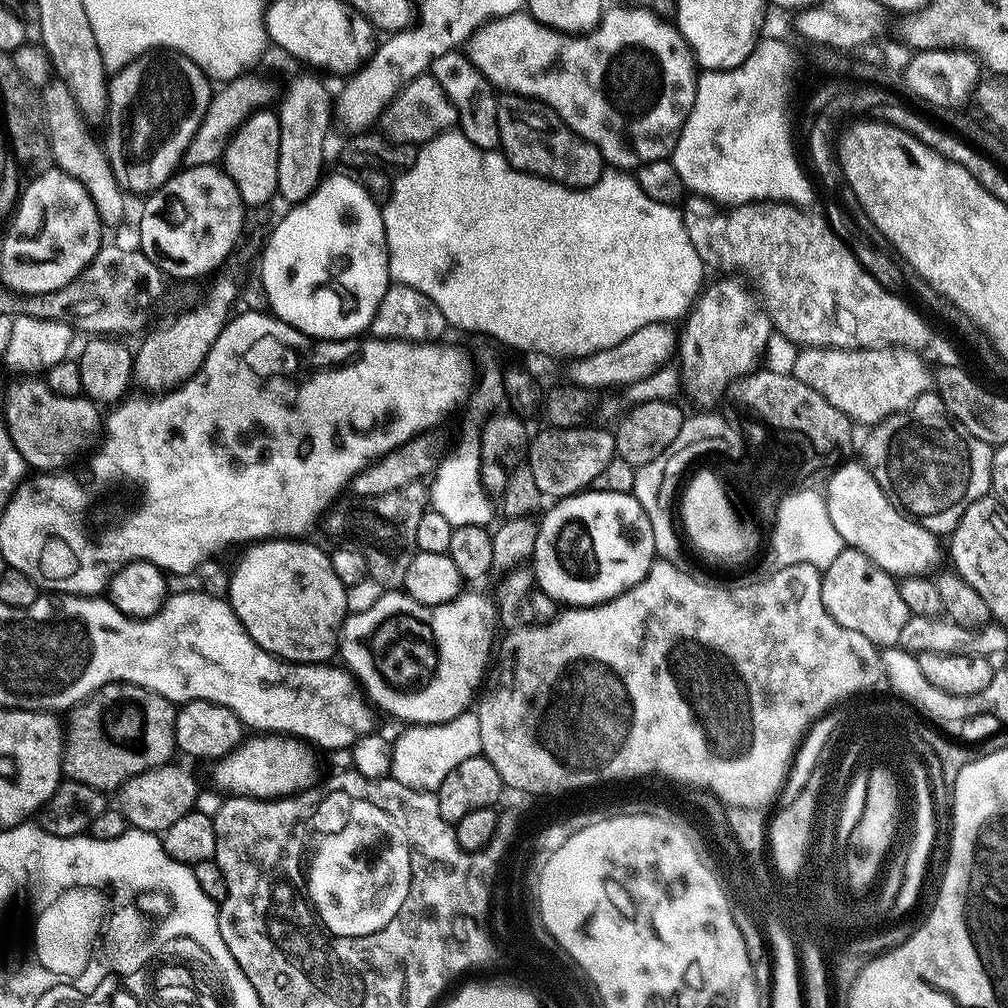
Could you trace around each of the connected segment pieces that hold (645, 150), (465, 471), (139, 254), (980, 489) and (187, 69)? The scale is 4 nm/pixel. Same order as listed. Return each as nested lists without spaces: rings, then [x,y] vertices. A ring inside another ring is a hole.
[[[611,8],[601,15],[591,32],[583,34],[559,32],[538,22],[526,10],[496,16],[473,28],[466,41],[466,55],[493,88],[504,94],[529,96],[544,104],[570,130],[590,141],[613,169],[635,170],[646,162],[671,157],[678,134],[692,113],[698,65],[675,23],[657,16],[649,8]]]
[[[478,420],[466,421],[464,429],[460,432],[460,441],[445,460],[443,457],[437,463],[435,471],[430,476],[432,484],[427,485],[431,511],[442,514],[442,518],[446,518],[446,522],[450,522],[453,529],[462,526],[483,528],[493,523],[493,499],[484,488],[480,477],[480,432],[481,423]]]
[[[116,244],[109,248],[108,245],[101,247],[99,254],[70,283],[59,288],[60,300],[56,300],[56,304],[63,308],[60,319],[71,324],[73,329],[80,331],[81,328],[87,334],[124,334],[120,332],[138,332],[144,327],[147,329],[154,300],[164,292],[166,276],[146,253],[132,248],[119,248]]]
[[[935,391],[922,394],[909,408],[886,418],[881,424],[871,425],[867,432],[862,457],[864,467],[901,512],[935,532],[937,537],[944,538],[952,533],[968,507],[993,491],[993,445],[974,438],[960,420],[950,415],[944,400]]]
[[[171,50],[144,52],[109,79],[108,129],[102,135],[102,147],[125,193],[151,194],[176,175],[213,95],[205,72]]]

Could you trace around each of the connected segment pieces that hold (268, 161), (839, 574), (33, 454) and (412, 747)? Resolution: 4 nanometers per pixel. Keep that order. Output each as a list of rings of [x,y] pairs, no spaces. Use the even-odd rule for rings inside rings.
[[[272,110],[253,112],[238,126],[224,148],[222,167],[238,186],[238,194],[249,209],[260,208],[277,195],[278,186],[279,118]]]
[[[846,546],[838,558],[834,558],[834,562],[823,569],[820,581],[822,606],[826,606],[826,614],[830,614],[838,626],[858,630],[858,634],[870,638],[870,642],[881,649],[899,645],[902,626],[906,626],[910,613],[900,593],[897,577],[879,568],[857,548]]]
[[[28,374],[16,378],[9,386],[4,396],[2,418],[14,446],[18,446],[18,454],[22,454],[29,469],[52,470],[57,467],[56,448],[60,452],[72,452],[82,447],[95,432],[97,435],[102,420],[96,417],[96,411],[95,403],[84,398],[74,402],[73,397],[59,396],[50,388],[47,379]]]
[[[475,711],[456,715],[450,722],[409,725],[392,744],[391,779],[423,792],[440,788],[446,774],[468,757],[481,753],[481,731]]]

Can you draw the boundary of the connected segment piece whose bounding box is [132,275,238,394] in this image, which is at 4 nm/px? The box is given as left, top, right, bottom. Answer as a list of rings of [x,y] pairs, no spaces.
[[[217,275],[217,280],[209,286],[208,293],[204,296],[204,304],[178,313],[169,324],[164,324],[161,328],[153,327],[147,333],[149,336],[140,345],[135,345],[132,375],[137,381],[144,380],[145,386],[149,388],[145,389],[149,393],[156,394],[179,385],[204,364],[210,346],[214,346],[218,334],[224,329],[224,312],[231,313],[232,304],[234,308],[238,300],[237,281],[232,281],[228,276],[219,276]]]

